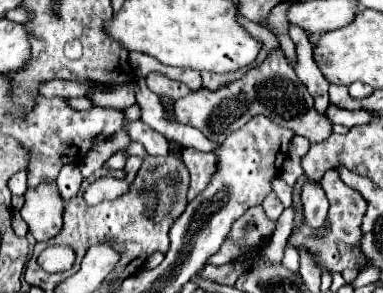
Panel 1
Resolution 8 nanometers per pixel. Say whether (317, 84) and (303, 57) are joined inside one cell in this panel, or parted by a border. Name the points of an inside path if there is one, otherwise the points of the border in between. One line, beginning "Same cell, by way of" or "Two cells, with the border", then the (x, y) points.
Same cell, by way of (308, 72)

